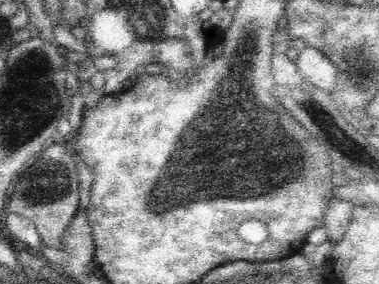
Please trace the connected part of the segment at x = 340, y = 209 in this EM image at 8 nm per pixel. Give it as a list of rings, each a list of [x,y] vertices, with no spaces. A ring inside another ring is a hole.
[[[335,196],[328,202],[323,227],[331,245],[335,246],[346,234],[354,209],[355,205],[353,203]]]

